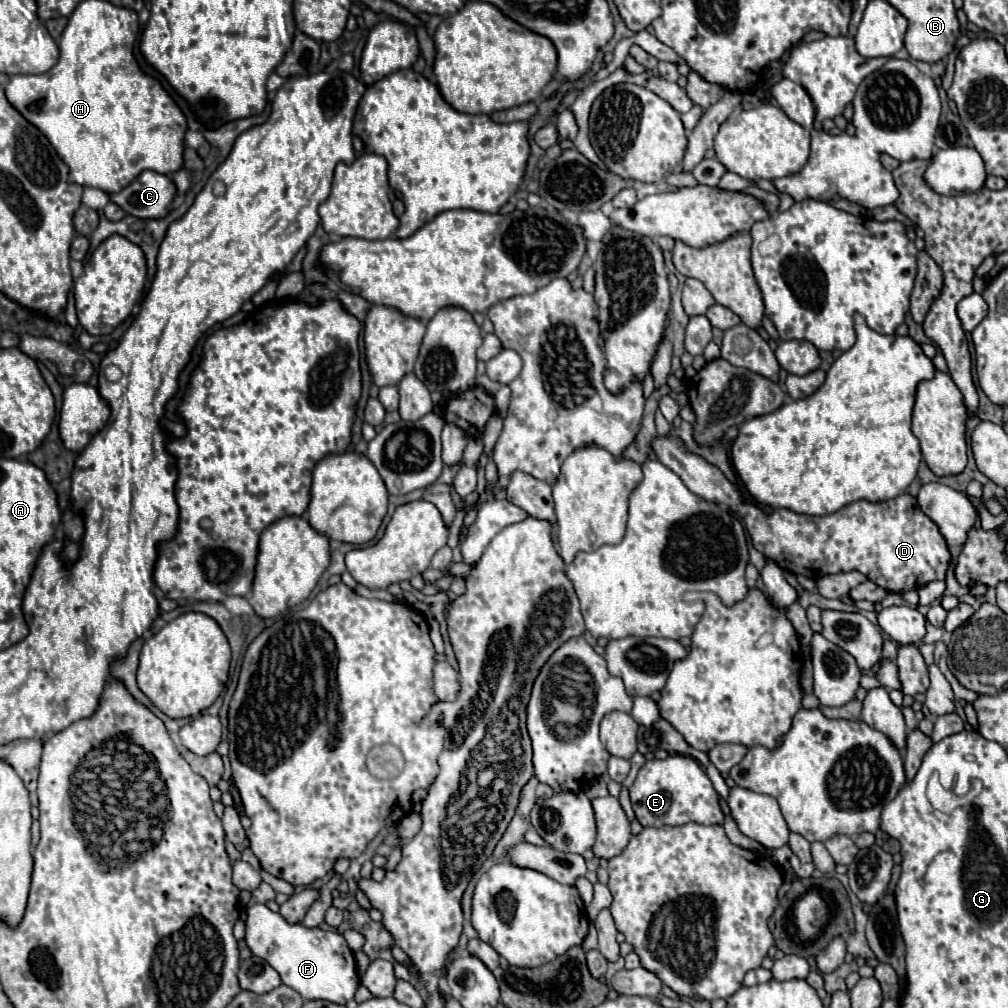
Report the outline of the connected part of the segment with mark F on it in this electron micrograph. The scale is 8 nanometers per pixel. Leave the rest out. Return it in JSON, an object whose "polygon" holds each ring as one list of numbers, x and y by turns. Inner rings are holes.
{"polygon":[[257,903,247,909,245,941,251,953,265,959,281,975,281,981,301,993,303,999,327,999,331,1003,345,1005,353,999,359,987,355,957,343,935,337,931,289,925,279,913,273,913,267,905]]}

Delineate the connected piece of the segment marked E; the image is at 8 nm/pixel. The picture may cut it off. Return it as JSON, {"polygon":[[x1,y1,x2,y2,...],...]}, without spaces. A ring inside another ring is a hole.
{"polygon":[[669,755,667,759,647,761,641,767,633,787,629,789,629,797,637,821,643,827,677,827,691,821,699,825,723,825,725,821,713,783,699,767,699,763,691,757]]}

